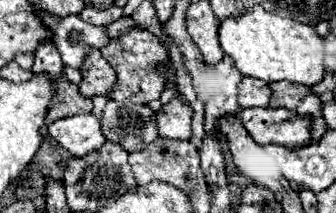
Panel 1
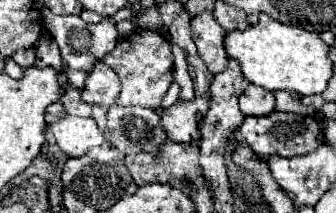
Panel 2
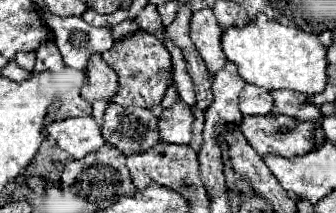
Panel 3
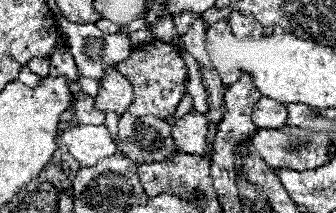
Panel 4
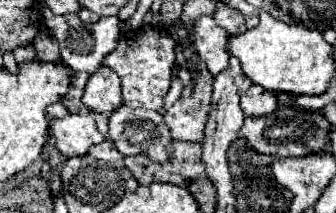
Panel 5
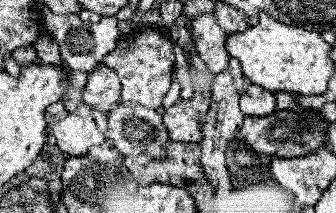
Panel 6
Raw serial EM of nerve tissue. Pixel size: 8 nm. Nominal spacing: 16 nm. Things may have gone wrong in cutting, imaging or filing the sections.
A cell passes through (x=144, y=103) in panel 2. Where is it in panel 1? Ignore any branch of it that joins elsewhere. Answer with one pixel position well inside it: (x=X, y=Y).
(x=141, y=60)

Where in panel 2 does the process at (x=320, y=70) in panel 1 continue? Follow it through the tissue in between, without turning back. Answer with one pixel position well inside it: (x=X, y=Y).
(x=277, y=57)

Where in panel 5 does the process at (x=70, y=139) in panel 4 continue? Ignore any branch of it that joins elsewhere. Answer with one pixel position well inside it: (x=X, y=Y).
(x=75, y=135)

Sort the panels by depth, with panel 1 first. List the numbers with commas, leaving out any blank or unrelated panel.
1, 3, 4, 2, 6, 5

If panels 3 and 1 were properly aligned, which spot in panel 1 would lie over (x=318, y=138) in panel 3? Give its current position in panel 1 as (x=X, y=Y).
(x=319, y=128)

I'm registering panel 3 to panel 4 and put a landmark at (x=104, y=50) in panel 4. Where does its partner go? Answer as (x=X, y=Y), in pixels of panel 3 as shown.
(x=89, y=41)

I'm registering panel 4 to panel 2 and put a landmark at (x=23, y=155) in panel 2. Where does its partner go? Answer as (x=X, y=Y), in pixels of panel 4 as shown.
(x=35, y=162)

